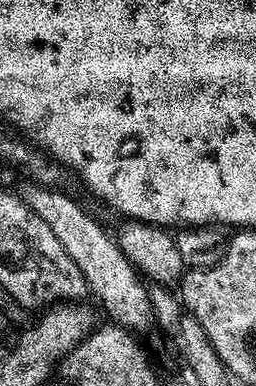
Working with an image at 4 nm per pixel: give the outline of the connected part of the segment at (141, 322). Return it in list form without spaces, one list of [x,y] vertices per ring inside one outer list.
[[[35,187],[36,190],[25,191],[24,197],[44,224],[48,224],[56,235],[56,240],[64,245],[73,263],[80,268],[85,278],[89,293],[94,294],[113,323],[125,326],[129,330],[149,324],[152,318],[150,301],[148,300],[145,283],[140,282],[141,277],[119,249],[117,241],[80,206],[66,194],[56,190],[44,190],[45,187]]]

